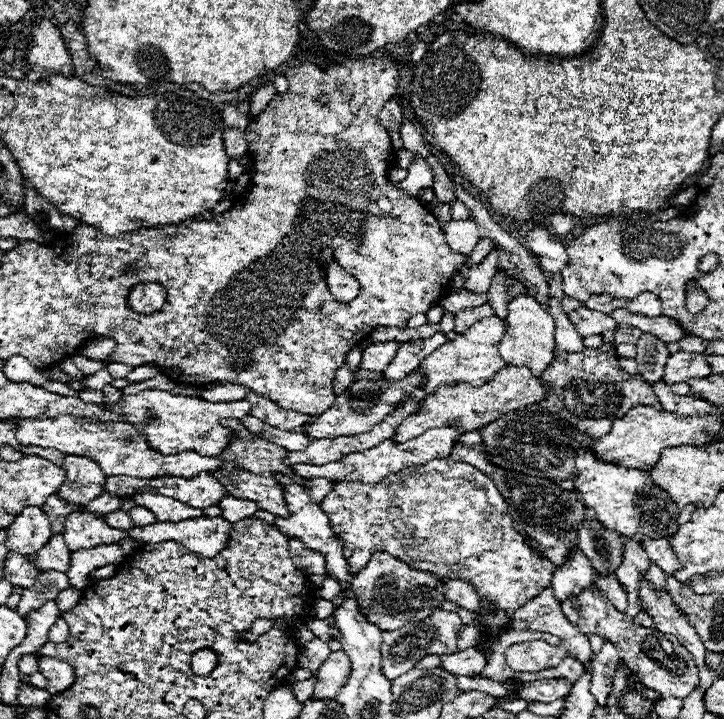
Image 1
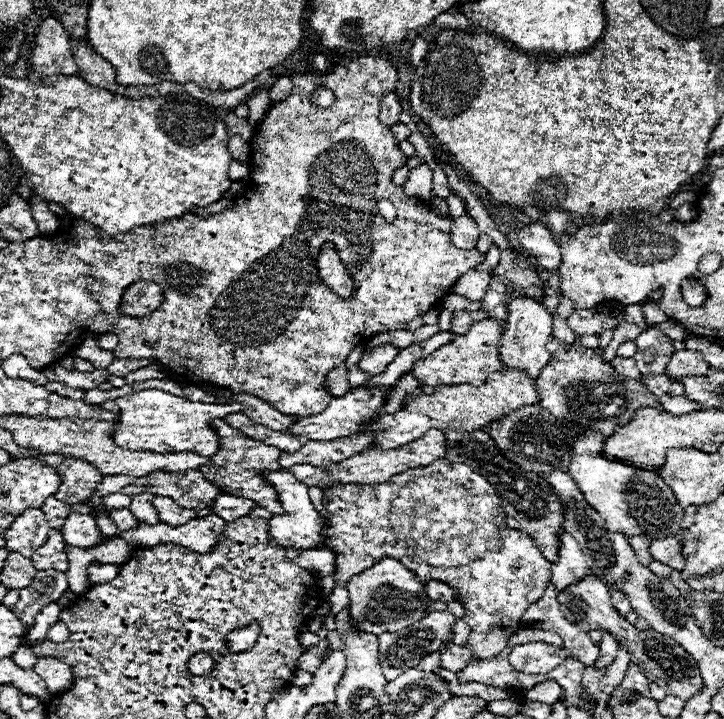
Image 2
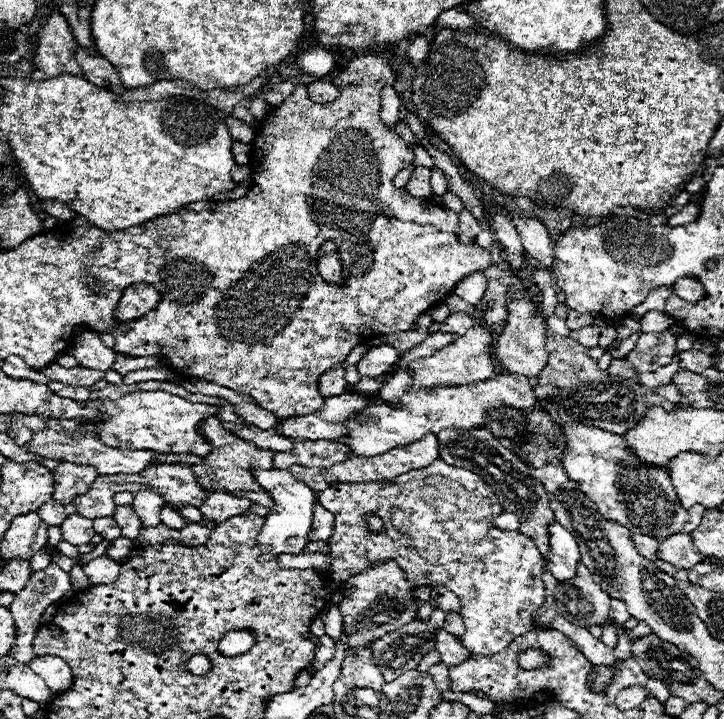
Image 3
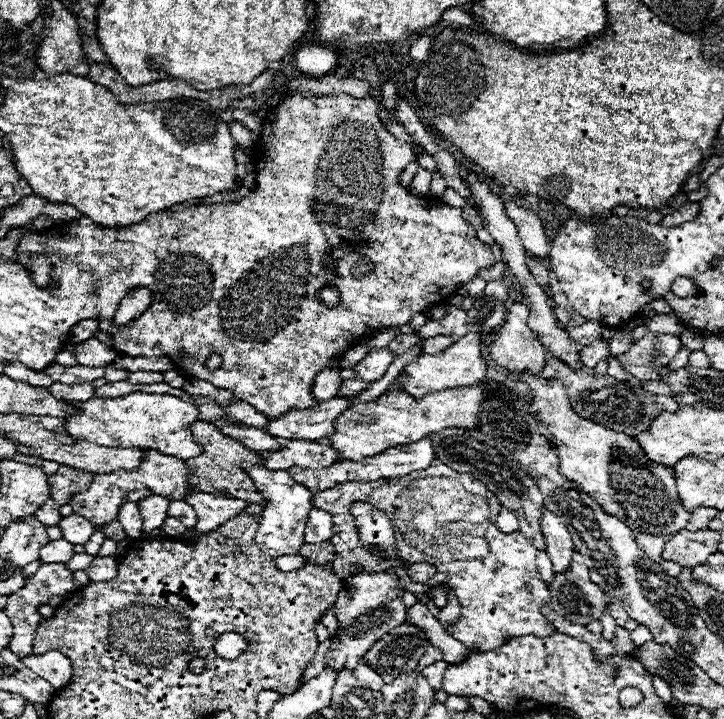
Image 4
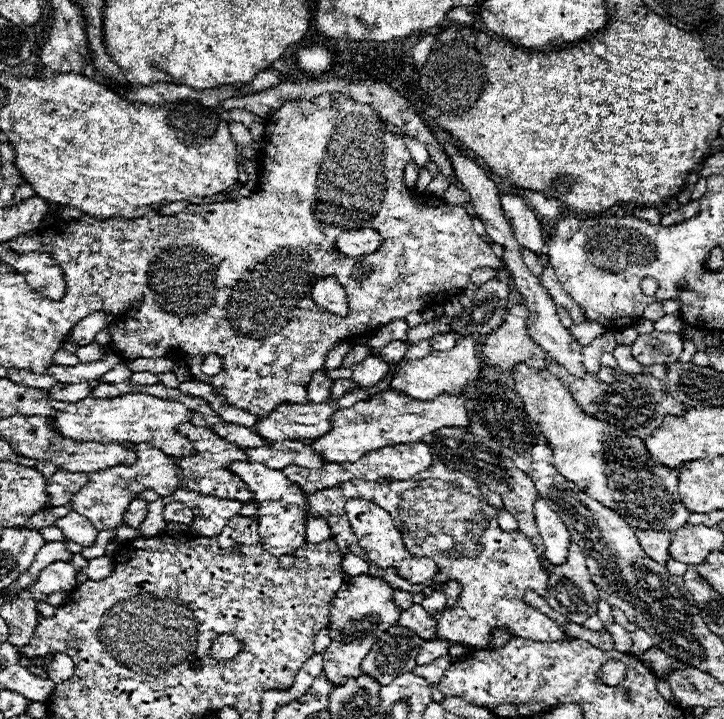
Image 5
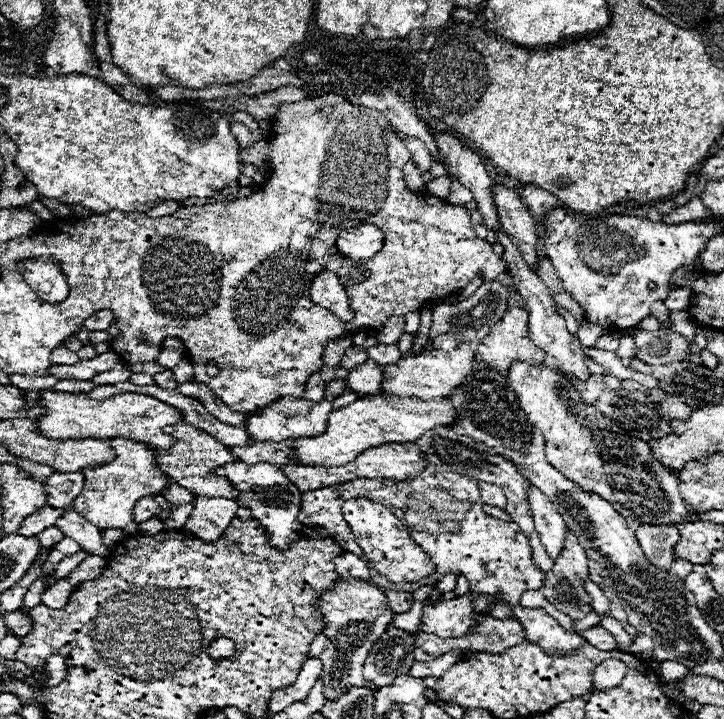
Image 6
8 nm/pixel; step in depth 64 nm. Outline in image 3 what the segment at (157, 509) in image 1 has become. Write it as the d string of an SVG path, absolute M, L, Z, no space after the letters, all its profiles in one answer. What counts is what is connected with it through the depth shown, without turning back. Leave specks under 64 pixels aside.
M166 504L166 508L162 510L162 524L172 528L172 530L180 530L180 528L184 528L186 522L184 522L184 518L178 512L172 510L170 504Z

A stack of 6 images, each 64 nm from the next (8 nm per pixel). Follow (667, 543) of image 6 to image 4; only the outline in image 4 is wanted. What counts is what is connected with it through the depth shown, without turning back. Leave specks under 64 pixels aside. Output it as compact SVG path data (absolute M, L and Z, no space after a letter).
M636 534L636 542L640 544L640 548L646 552L646 556L650 558L662 558L662 550L666 540L662 536L652 536L652 534Z

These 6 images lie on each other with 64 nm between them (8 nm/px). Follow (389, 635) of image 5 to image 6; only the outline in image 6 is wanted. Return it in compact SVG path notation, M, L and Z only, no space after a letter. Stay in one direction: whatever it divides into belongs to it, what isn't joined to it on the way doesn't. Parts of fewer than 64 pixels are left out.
M390 626L368 654L368 660L364 662L364 678L374 688L382 688L384 684L392 684L400 672L410 672L412 664L412 636Z

